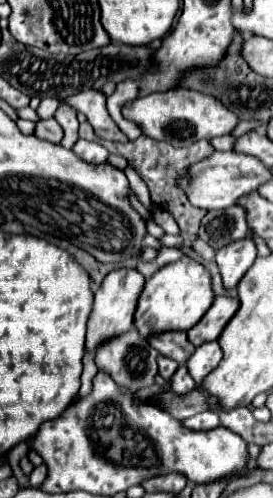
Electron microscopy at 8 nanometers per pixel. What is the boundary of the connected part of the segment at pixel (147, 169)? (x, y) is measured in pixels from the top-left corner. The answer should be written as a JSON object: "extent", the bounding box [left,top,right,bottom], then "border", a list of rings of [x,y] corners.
{"extent":[79,123,213,233],"border":[[[81,123],[79,127],[79,137],[81,139],[87,139],[87,141],[97,141],[99,145],[103,145],[109,153],[117,153],[117,155],[123,155],[135,169],[137,173],[143,177],[143,181],[147,183],[149,191],[151,191],[151,199],[165,211],[169,211],[173,215],[173,219],[177,221],[177,225],[181,227],[181,231],[185,233],[197,233],[199,231],[199,223],[201,219],[205,217],[205,209],[199,209],[199,207],[193,207],[185,195],[185,191],[179,187],[179,177],[181,173],[185,173],[185,169],[189,169],[189,165],[193,163],[199,163],[203,161],[205,157],[213,155],[213,145],[209,139],[201,139],[197,143],[193,143],[191,147],[173,147],[169,145],[167,141],[155,141],[147,135],[141,135],[137,137],[135,141],[129,141],[129,143],[115,143],[115,141],[105,141],[105,139],[99,139],[95,133],[93,133],[93,127],[89,123]]]}

